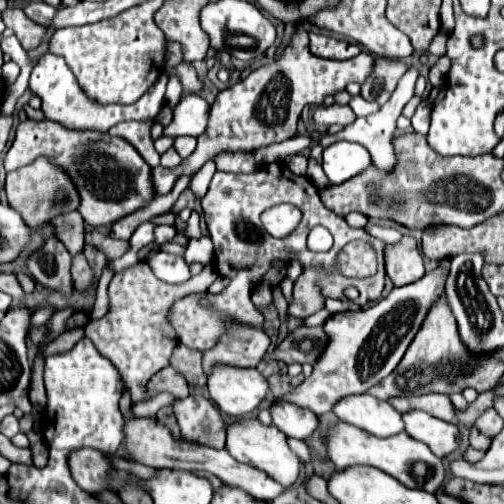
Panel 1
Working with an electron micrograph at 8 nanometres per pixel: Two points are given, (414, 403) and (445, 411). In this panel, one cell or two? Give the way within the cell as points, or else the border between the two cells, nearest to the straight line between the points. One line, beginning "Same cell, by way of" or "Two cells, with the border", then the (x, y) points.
Same cell, by way of (430, 405)

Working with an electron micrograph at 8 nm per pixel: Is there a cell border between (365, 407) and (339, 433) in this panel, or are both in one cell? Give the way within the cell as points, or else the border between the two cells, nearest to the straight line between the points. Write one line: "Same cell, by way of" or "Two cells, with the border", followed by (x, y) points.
Two cells, with the border (340, 421), (352, 424), (357, 428), (361, 428), (361, 430), (366, 430), (369, 434), (379, 438), (389, 438), (389, 436), (396, 436), (405, 431)

